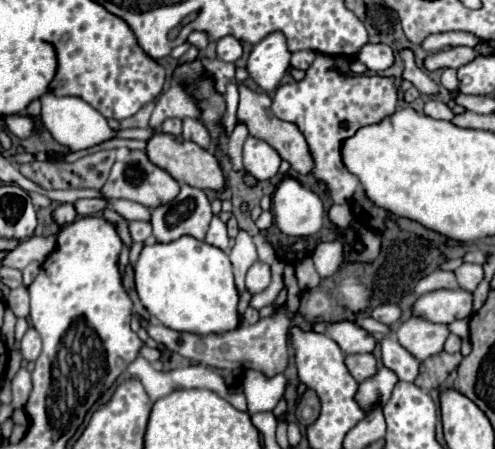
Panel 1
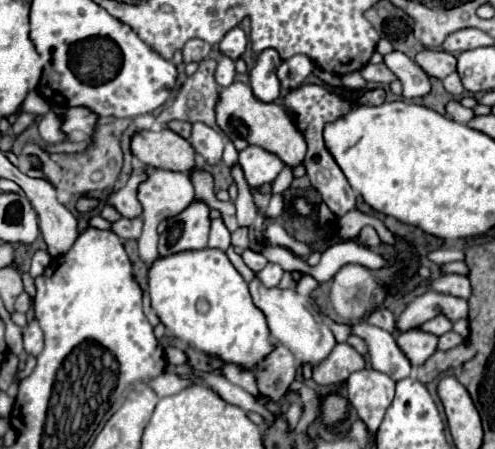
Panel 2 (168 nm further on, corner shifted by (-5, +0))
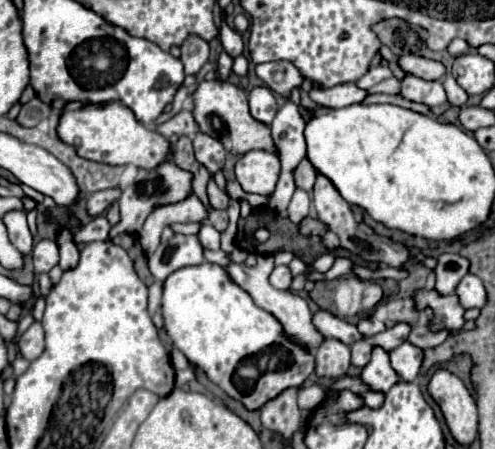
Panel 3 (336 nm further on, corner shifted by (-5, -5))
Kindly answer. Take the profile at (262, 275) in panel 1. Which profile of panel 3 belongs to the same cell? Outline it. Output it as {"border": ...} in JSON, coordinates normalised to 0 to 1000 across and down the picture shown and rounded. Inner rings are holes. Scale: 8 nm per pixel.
{"border":[[[564,590],[564,595],[552,599],[552,608],[547,608],[543,621],[547,621],[547,635],[552,635],[556,644],[564,644],[564,648],[584,648],[588,626],[592,626],[592,612],[588,612],[588,604],[584,604],[580,590]]]}

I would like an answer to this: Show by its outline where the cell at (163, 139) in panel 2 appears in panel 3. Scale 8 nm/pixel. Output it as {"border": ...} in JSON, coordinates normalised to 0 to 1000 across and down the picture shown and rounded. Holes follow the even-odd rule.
{"border":[[[168,225],[131,229],[115,278],[115,301],[127,318],[156,323],[160,350],[216,367],[273,367],[285,376],[309,376],[333,359],[341,332],[329,301],[281,274],[269,261],[269,247],[240,225],[216,225],[204,234]]]}

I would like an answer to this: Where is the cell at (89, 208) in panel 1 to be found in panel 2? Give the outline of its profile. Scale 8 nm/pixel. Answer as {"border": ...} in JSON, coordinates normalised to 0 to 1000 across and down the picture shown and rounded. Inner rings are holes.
{"border":[[[289,374],[269,379],[265,396],[257,401],[257,410],[253,410],[244,423],[228,428],[228,432],[216,441],[216,454],[228,459],[248,486],[277,486],[277,481],[285,481],[285,454],[281,454],[273,428],[277,428],[277,410],[281,410],[289,396],[293,396]]]}

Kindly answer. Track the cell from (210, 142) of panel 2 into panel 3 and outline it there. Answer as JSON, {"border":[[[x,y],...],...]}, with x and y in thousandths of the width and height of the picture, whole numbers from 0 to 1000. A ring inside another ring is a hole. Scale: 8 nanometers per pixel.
{"border":[[[398,296],[398,305],[390,310],[390,327],[394,327],[394,350],[406,367],[414,367],[422,381],[442,381],[451,376],[455,363],[455,327],[446,323],[446,314],[438,314],[434,305],[422,305],[414,296]]]}

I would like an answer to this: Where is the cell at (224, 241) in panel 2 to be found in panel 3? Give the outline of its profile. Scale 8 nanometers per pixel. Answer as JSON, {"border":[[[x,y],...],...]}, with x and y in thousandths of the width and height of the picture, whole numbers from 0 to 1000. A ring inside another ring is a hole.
{"border":[[[414,497],[414,501],[402,510],[402,537],[406,537],[410,550],[438,559],[438,555],[442,555],[442,514],[438,514],[426,497]]]}

